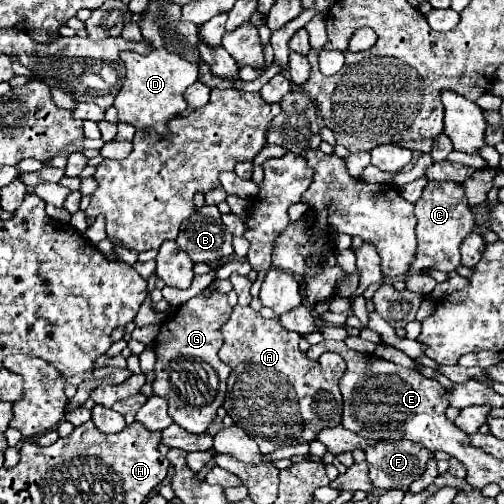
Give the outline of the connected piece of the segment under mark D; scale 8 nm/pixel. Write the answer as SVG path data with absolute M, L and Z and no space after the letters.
M156 48L146 56L130 50L120 52L120 60L126 66L126 78L114 98L118 122L132 124L136 130L152 128L164 138L170 132L168 122L178 118L188 108L184 92L198 80L198 64L190 64L172 52Z

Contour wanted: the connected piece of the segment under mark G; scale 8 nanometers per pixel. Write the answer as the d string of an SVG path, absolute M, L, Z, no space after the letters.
M202 290L198 296L190 298L186 304L182 304L180 308L176 308L174 318L168 320L162 328L166 328L166 334L162 336L162 340L158 340L154 344L154 352L156 352L156 366L154 366L154 394L162 396L168 402L168 410L170 410L170 418L180 424L182 428L186 428L188 432L206 432L206 428L210 426L210 422L216 418L216 410L222 406L224 402L224 394L226 394L226 378L230 374L230 368L218 358L218 350L222 348L222 334L220 334L220 326L224 324L224 320L228 320L232 308L226 300L224 292L218 290L210 290L210 296L204 296L206 290Z

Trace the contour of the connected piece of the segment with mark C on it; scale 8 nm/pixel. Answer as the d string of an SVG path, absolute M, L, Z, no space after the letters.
M428 182L420 200L415 203L414 214L418 218L416 258L408 268L408 274L416 274L422 268L436 268L452 272L460 266L460 244L474 228L474 214L466 202L466 194L460 184L432 184Z

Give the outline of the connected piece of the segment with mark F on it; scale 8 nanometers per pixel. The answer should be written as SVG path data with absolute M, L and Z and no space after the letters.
M380 440L364 452L370 466L370 478L376 488L400 488L404 492L424 472L426 462L432 458L430 450L408 440Z

